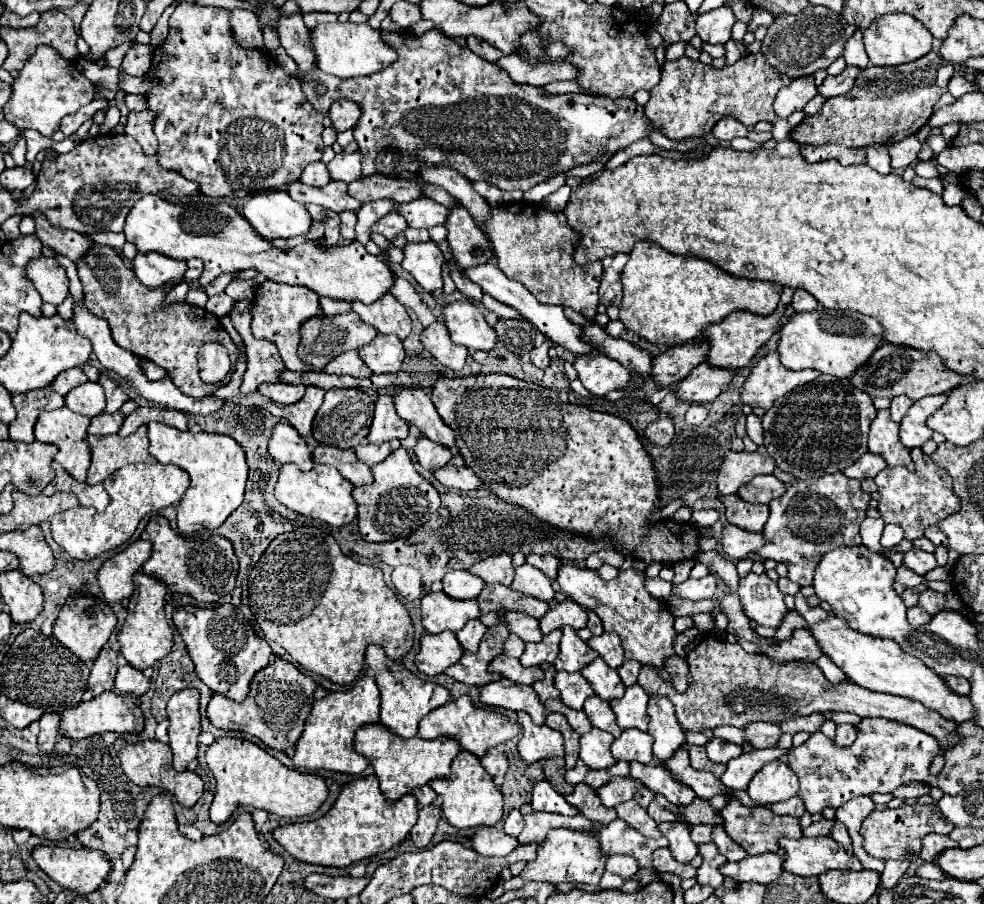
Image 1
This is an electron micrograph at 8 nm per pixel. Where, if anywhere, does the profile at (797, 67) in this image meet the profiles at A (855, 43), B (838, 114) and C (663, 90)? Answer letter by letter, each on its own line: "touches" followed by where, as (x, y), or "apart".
A: touches (847, 41)
B: apart
C: touches (774, 65)

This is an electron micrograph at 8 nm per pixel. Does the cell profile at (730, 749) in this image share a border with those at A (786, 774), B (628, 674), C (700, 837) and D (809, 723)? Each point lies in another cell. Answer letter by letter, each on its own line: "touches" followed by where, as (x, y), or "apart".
A: apart
B: apart
C: apart
D: apart

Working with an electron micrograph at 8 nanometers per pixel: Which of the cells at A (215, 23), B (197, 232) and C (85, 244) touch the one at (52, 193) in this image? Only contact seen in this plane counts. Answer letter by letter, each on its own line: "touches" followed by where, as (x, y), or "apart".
A: touches (179, 173)
B: touches (140, 199)
C: touches (58, 227)

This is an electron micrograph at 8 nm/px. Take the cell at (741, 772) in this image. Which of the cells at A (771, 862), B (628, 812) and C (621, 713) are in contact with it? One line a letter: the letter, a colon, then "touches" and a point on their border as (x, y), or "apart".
A: apart
B: apart
C: apart

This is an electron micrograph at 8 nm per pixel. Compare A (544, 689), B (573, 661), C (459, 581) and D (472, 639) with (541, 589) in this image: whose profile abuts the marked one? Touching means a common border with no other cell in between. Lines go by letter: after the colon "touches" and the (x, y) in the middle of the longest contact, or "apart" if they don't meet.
A: apart
B: apart
C: apart
D: apart

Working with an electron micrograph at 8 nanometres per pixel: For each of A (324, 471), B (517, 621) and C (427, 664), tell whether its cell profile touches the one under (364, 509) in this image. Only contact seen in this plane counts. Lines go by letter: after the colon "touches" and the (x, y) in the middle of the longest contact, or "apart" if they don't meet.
A: touches (355, 501)
B: apart
C: apart

